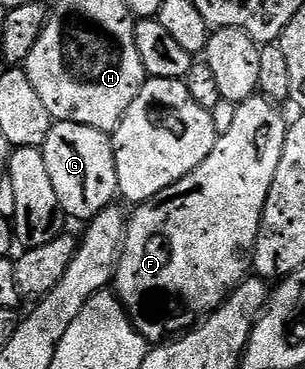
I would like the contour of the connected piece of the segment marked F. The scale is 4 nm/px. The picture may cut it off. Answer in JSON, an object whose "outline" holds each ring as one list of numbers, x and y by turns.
{"outline":[[262,94,253,95,245,103,238,105,233,114,233,126,230,130,218,133,215,148,209,154,209,158,205,158,205,162,201,162,201,166,197,166,197,170,185,174,185,178,181,178,173,186,161,190,161,194,157,194,153,199,138,205,130,213,127,221,127,235,123,237,123,250,119,254,119,265,115,268,113,291,122,301,123,308,128,312,135,328,142,333,148,342,166,342,182,336,184,332,196,327,200,318,214,312,238,288,242,280,248,279,249,273,252,271,251,258,255,255,255,243,259,233,259,223,263,217,263,207,269,198,269,190,273,186,277,166,281,166,281,154,285,150,285,142,287,141,289,120,288,117,285,118,279,113,279,108,278,103,268,100]]}

